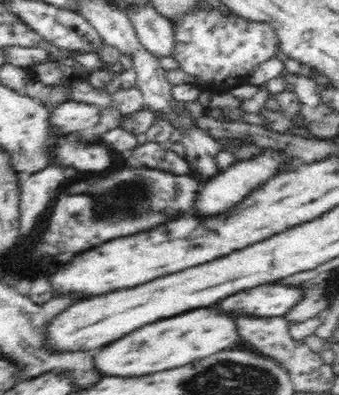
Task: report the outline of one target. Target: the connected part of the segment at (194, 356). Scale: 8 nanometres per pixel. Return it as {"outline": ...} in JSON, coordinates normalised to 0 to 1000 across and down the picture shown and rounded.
{"outline":[[[637,775],[625,780],[578,780],[560,790],[543,790],[513,805],[466,810],[454,820],[431,820],[383,851],[366,851],[319,876],[307,876],[289,896],[277,899],[277,927],[301,947],[348,947],[348,952],[419,952],[448,947],[466,937],[525,932],[560,916],[578,916],[590,906],[608,906],[631,891],[673,886],[711,861],[696,830],[690,805],[678,792],[649,790]]]}

